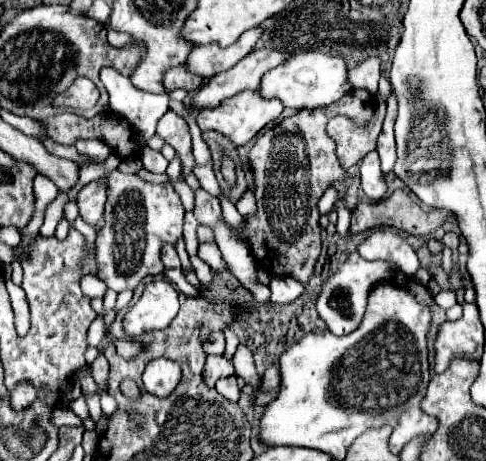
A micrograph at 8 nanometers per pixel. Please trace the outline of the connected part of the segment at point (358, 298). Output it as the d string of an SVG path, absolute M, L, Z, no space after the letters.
M351 253L349 259L339 267L339 271L335 275L331 275L331 279L327 279L327 283L321 287L321 295L317 297L317 311L319 311L321 319L327 323L329 331L335 335L347 335L353 329L357 329L357 325L363 319L365 307L367 307L367 295L369 295L371 287L381 283L381 281L389 281L389 283L395 283L399 287L407 287L407 289L415 291L415 295L421 303L427 303L427 305L433 303L427 287L415 283L413 279L405 279L399 273L393 273L387 263L367 261L359 253Z

